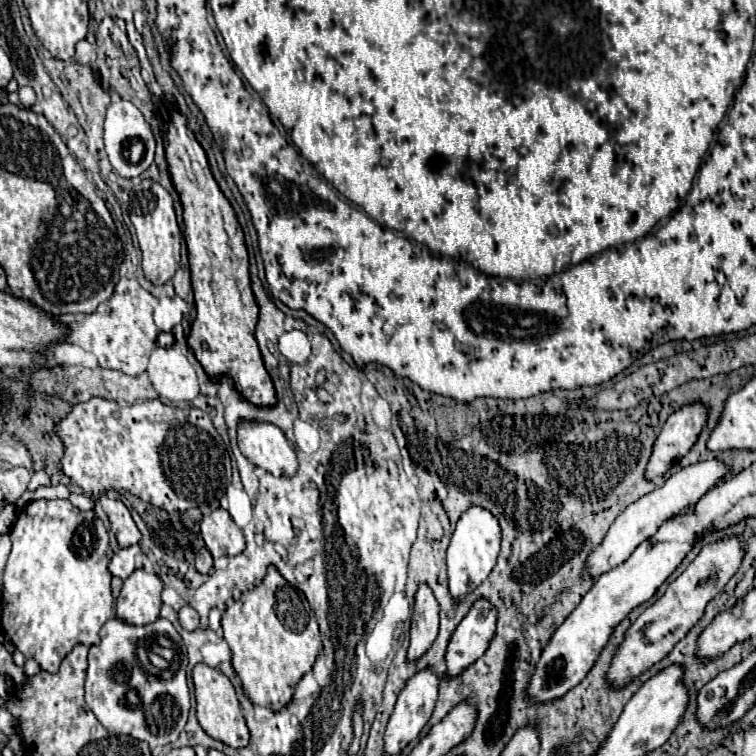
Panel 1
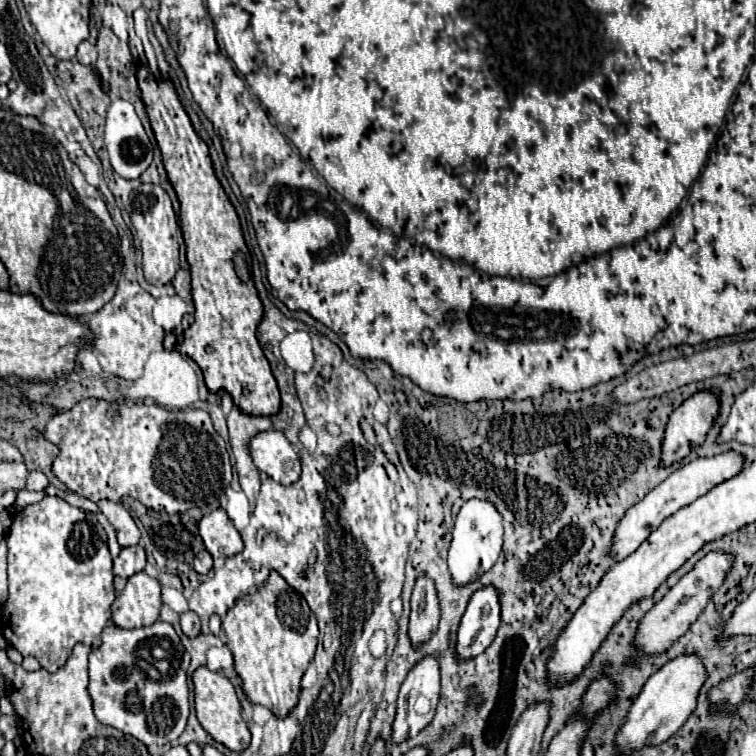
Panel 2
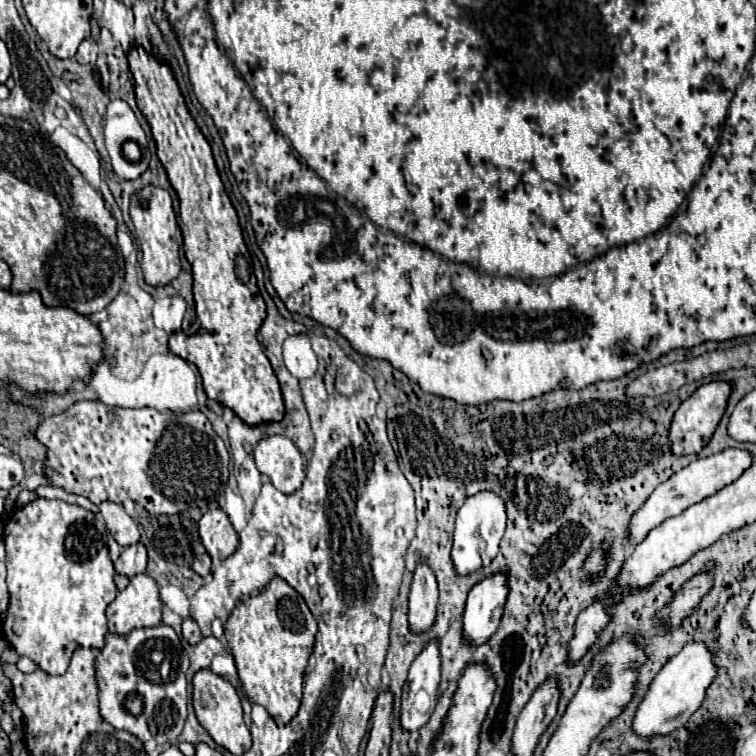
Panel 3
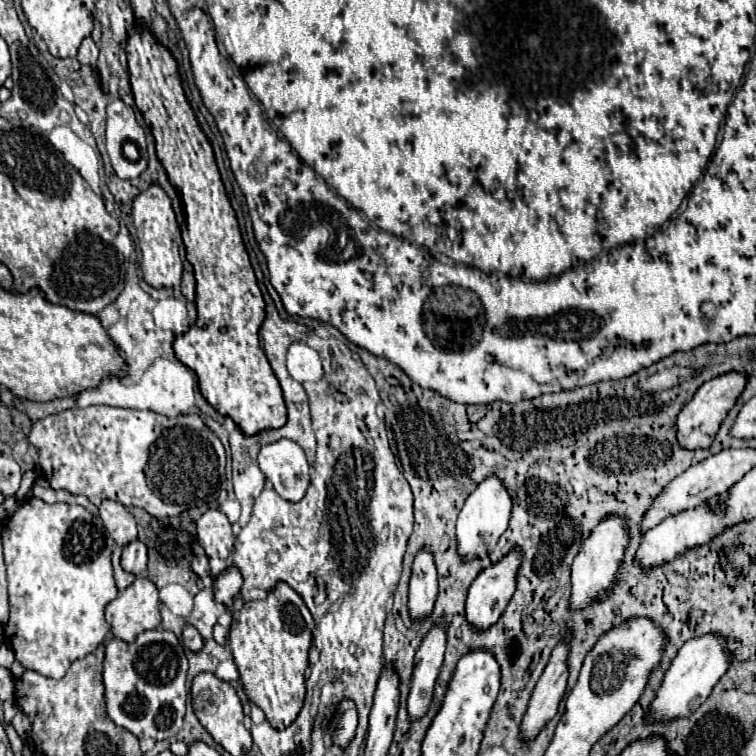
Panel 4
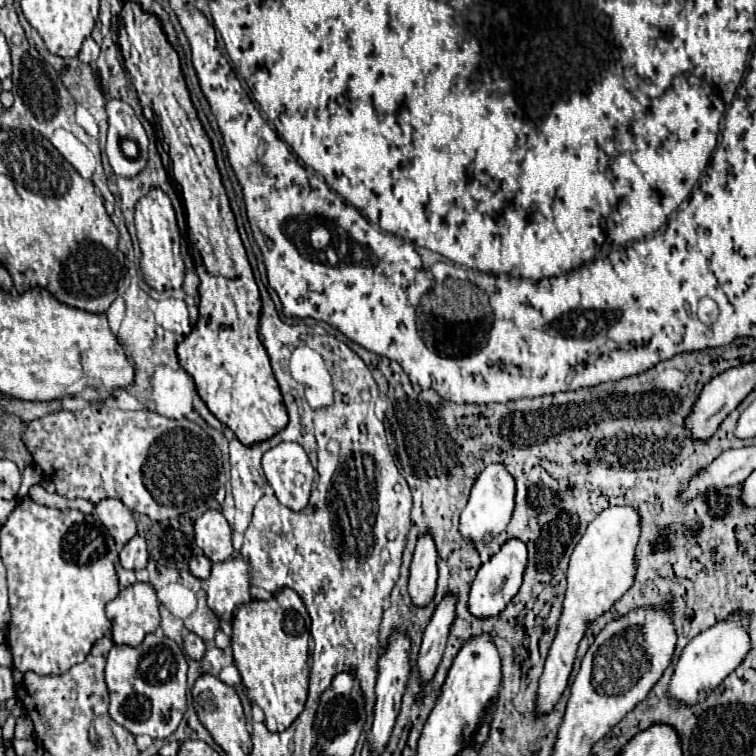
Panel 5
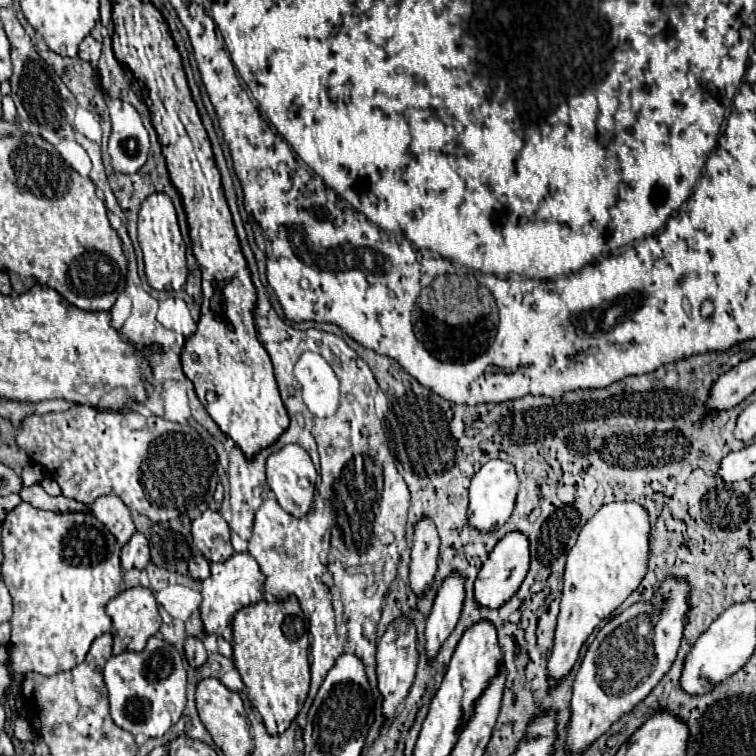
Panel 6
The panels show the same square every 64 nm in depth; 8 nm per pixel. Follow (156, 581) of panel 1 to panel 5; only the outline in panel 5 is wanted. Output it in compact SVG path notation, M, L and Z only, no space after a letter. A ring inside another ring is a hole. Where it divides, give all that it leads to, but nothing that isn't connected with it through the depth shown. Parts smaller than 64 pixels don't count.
M142 582L124 588L106 604L106 616L112 622L112 640L116 646L140 646L160 626L156 590Z

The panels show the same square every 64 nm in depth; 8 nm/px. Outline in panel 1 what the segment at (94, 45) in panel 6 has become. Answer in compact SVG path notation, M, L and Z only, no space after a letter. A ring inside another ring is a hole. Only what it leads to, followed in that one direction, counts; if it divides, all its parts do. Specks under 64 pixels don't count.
M82 40L76 44L76 56L74 60L78 64L92 64L96 60L96 50L88 44L88 40Z

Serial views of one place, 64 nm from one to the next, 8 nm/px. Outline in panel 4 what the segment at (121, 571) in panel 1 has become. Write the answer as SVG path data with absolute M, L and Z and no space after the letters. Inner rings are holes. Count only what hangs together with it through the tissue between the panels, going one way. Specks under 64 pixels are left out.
M134 540L122 548L122 568L126 572L138 574L146 570L146 564L148 564L148 552L140 540Z

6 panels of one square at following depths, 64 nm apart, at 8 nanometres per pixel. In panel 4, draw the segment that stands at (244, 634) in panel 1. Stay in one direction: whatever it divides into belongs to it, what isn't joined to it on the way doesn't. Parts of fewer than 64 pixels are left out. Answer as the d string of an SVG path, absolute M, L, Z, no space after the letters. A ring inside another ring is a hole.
M278 582L278 586L268 594L266 600L246 602L244 608L234 614L234 622L228 634L228 644L234 654L234 662L238 666L240 680L244 684L244 692L256 706L264 710L270 726L276 730L284 730L286 726L290 726L304 706L304 694L306 694L304 676L308 668L312 628L314 628L314 620L304 600L284 582Z

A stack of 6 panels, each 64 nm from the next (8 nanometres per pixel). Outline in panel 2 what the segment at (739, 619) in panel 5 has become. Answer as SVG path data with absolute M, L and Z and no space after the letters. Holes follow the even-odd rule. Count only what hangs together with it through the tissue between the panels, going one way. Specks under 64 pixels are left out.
M696 652L682 654L670 660L668 664L664 664L656 674L652 674L644 684L640 696L634 700L628 712L628 718L616 736L616 744L620 746L620 750L628 754L630 750L640 750L644 744L654 746L654 744L666 742L696 710L698 694L706 678L708 674L706 674L704 662Z

